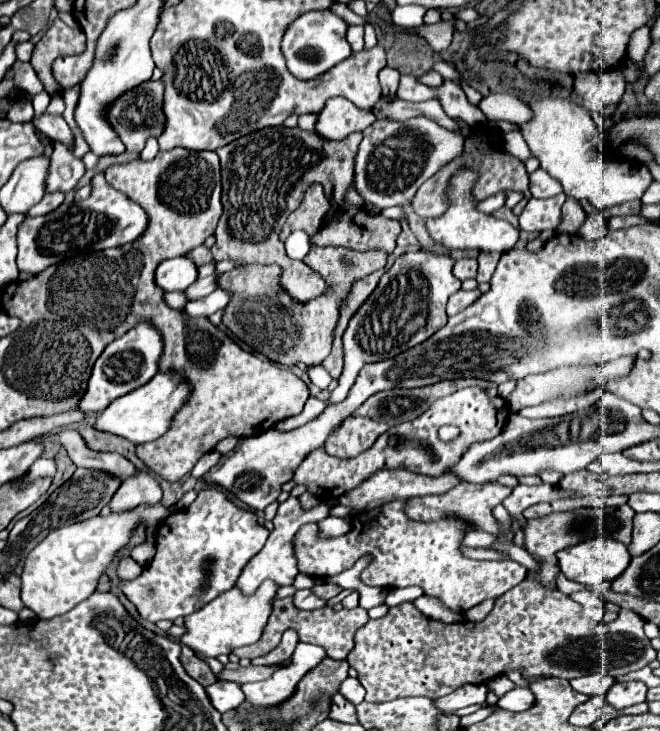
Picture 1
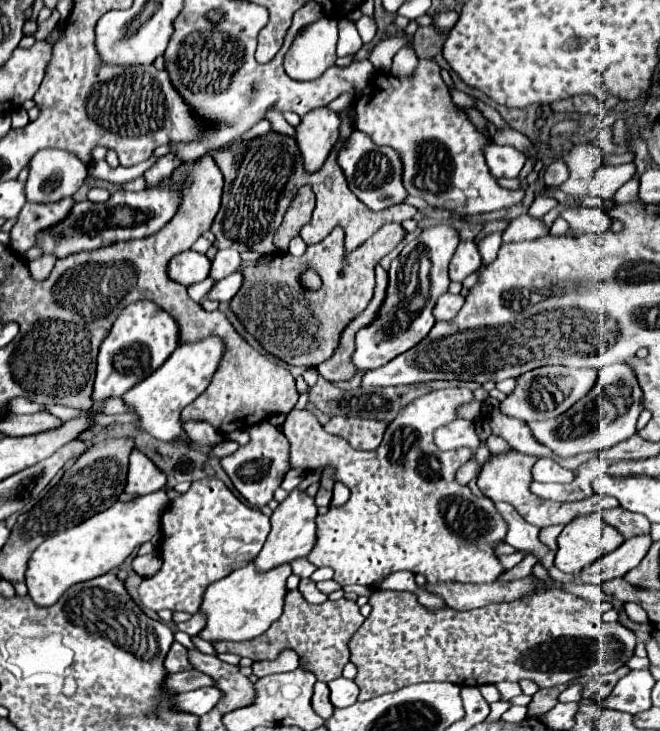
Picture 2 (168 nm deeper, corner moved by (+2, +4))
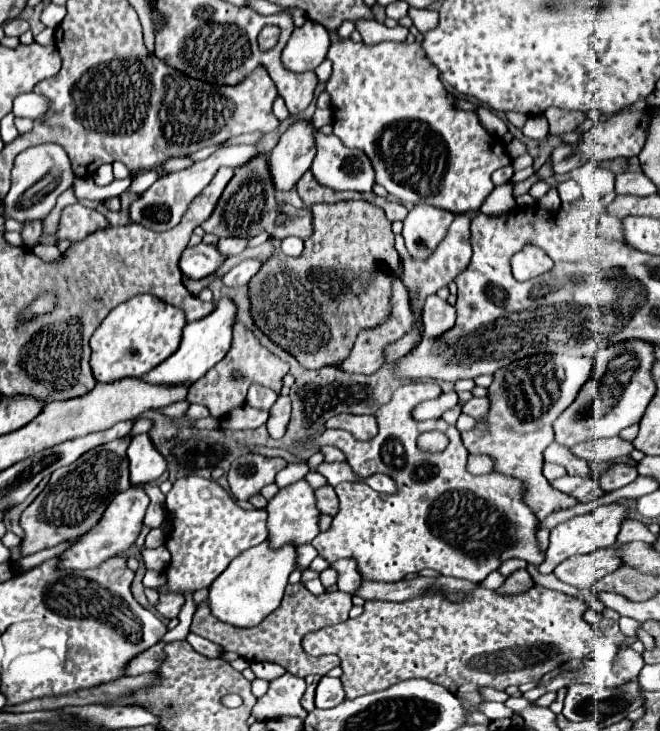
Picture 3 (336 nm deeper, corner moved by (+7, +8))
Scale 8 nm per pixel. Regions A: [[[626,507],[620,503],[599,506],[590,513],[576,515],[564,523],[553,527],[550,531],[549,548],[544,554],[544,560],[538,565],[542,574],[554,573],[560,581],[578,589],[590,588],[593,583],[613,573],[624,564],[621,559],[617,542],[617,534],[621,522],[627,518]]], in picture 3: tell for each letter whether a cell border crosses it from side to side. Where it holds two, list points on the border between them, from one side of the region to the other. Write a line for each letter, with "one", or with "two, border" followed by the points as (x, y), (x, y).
A: two, border (614, 545), (566, 558), (552, 572)

